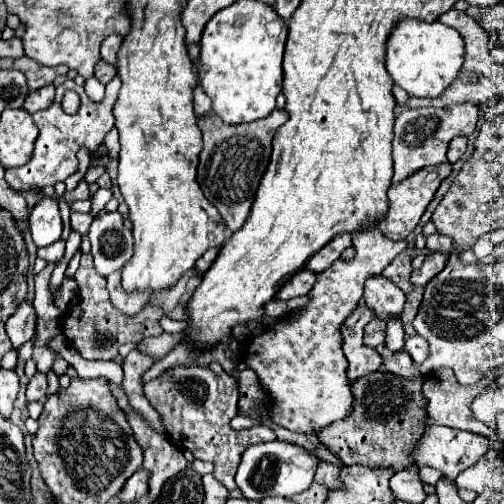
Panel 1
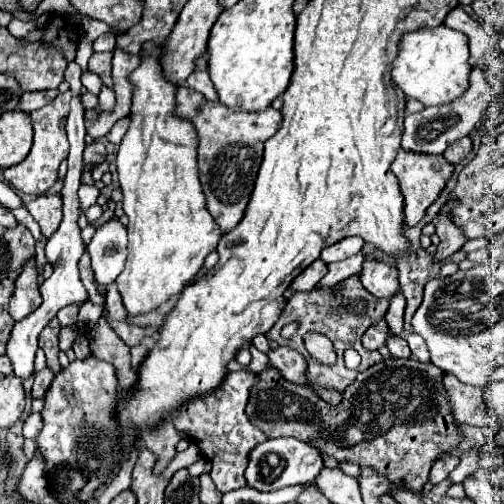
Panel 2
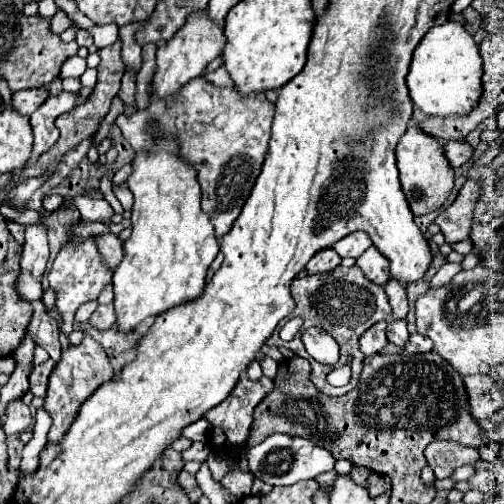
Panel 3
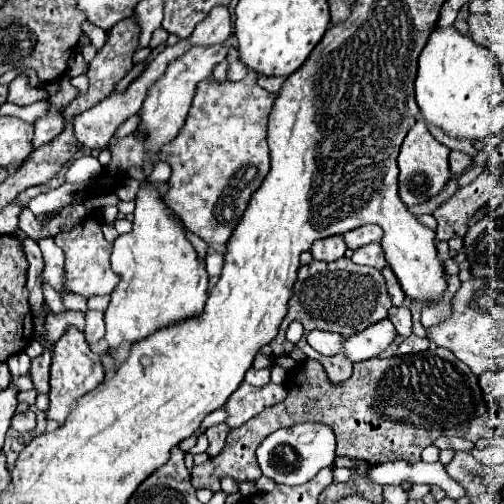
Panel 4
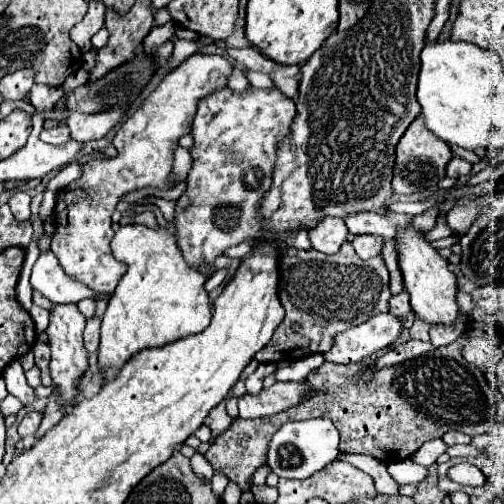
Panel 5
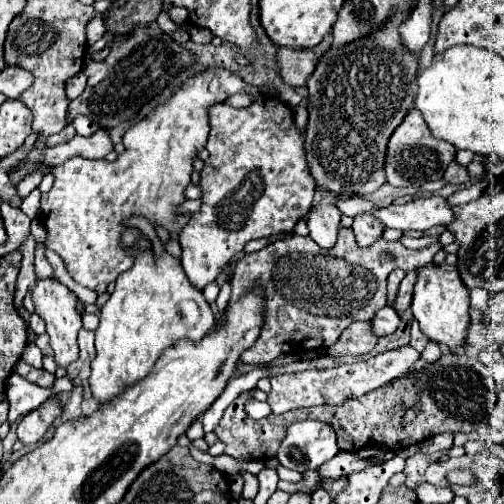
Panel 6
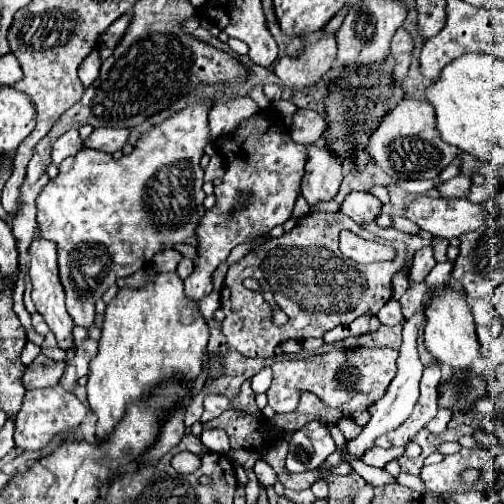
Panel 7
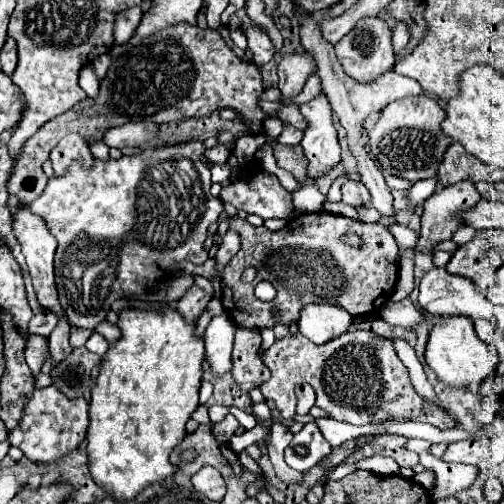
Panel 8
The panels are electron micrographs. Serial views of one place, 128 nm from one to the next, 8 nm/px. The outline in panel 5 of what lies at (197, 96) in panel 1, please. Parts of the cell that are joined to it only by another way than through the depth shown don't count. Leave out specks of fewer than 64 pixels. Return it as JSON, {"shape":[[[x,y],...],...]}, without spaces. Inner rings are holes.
{"shape":[[[248,72],[248,80],[254,88],[264,88],[264,90],[274,88],[274,82],[270,80],[270,76],[262,74],[262,72]]]}

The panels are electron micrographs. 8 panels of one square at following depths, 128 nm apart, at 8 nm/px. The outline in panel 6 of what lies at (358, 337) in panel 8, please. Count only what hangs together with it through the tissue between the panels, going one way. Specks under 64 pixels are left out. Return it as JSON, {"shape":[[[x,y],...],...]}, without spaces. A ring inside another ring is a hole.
{"shape":[[[402,346],[396,350],[388,350],[376,356],[370,356],[368,360],[360,360],[354,364],[338,364],[334,368],[322,368],[322,370],[304,370],[294,374],[278,374],[272,376],[272,390],[268,394],[268,404],[272,406],[272,414],[284,414],[288,410],[306,408],[314,404],[344,404],[346,400],[360,398],[368,394],[370,390],[376,390],[394,378],[400,378],[404,372],[412,368],[412,364],[420,358],[420,354],[412,346]]]}

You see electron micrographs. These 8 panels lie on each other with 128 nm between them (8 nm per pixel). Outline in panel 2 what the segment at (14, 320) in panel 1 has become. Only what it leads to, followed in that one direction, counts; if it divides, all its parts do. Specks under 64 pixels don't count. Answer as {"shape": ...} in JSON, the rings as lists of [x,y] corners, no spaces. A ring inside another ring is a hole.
{"shape":[[[28,258],[22,266],[20,276],[16,278],[16,290],[10,300],[10,316],[14,320],[22,320],[24,316],[32,313],[42,302],[38,282],[38,266],[36,258]]]}

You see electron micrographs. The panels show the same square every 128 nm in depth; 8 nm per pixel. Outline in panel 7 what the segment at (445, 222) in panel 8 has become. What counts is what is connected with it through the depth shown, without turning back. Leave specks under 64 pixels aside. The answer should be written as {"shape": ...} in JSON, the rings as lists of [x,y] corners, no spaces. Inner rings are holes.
{"shape":[[[458,174],[452,180],[440,184],[438,192],[442,198],[466,198],[470,194],[470,186],[472,186],[472,180],[464,174]],[[432,244],[430,246],[424,246],[420,248],[416,254],[414,254],[414,260],[412,260],[412,268],[408,272],[408,278],[410,282],[424,282],[424,278],[428,276],[428,272],[434,268],[436,260],[434,260],[434,248]]]}

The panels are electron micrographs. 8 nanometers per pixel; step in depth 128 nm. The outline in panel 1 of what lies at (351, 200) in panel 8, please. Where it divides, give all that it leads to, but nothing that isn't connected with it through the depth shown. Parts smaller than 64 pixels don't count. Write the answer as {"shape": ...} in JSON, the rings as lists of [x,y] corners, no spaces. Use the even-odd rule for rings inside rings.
{"shape":[[[370,276],[364,286],[364,300],[376,316],[398,316],[406,302],[404,292],[386,276]]]}

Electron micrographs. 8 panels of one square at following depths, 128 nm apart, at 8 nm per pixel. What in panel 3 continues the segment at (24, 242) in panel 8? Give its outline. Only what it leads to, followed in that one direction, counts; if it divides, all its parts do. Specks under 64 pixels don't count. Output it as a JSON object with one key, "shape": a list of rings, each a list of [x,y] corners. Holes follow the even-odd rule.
{"shape":[[[84,338],[82,344],[78,346],[68,346],[62,348],[62,358],[60,362],[54,366],[52,374],[50,374],[50,384],[48,384],[48,394],[46,394],[46,404],[44,408],[50,412],[52,416],[52,428],[50,428],[50,442],[56,442],[62,438],[62,434],[68,430],[68,426],[72,424],[80,404],[104,382],[108,382],[114,376],[110,358],[106,356],[106,352],[102,350],[102,346],[98,342],[94,342],[92,338]]]}

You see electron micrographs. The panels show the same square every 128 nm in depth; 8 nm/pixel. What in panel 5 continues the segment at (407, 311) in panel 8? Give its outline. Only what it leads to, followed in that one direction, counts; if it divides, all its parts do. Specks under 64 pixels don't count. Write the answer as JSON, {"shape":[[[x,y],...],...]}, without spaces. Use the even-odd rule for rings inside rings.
{"shape":[[[382,312],[372,316],[368,322],[350,328],[336,336],[334,346],[324,354],[328,362],[360,362],[366,356],[372,356],[380,348],[390,346],[400,336],[402,324],[390,312]]]}

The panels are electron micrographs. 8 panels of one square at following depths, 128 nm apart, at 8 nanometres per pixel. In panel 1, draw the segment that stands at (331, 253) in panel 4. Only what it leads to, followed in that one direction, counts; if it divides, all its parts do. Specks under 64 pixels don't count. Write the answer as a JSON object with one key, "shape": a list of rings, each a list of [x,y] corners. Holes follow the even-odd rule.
{"shape":[[[308,268],[300,270],[296,276],[292,276],[292,280],[288,280],[288,284],[284,284],[284,288],[280,288],[280,292],[276,294],[278,300],[290,300],[296,296],[304,296],[312,290],[312,284],[316,284],[316,272],[310,272]]]}

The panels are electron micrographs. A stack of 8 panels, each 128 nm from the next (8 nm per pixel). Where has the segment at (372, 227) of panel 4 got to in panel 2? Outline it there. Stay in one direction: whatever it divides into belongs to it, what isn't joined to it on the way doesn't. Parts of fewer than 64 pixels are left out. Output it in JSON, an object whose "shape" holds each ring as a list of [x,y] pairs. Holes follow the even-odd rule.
{"shape":[[[348,236],[348,238],[324,248],[320,260],[324,260],[326,264],[338,262],[338,260],[344,260],[348,256],[354,256],[354,254],[362,252],[362,248],[364,248],[364,240],[360,240],[360,236]]]}

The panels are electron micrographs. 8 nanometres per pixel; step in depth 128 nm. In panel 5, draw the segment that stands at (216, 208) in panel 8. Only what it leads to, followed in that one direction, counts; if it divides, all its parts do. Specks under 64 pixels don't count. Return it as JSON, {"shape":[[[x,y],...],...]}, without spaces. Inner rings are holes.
{"shape":[[[192,54],[186,58],[118,130],[112,142],[118,156],[110,160],[92,158],[84,162],[82,176],[58,192],[54,206],[56,234],[52,236],[52,252],[68,276],[86,284],[96,294],[114,292],[118,280],[128,268],[124,262],[118,262],[110,250],[110,240],[114,236],[112,214],[116,204],[126,194],[142,188],[170,190],[174,186],[172,164],[178,140],[192,132],[198,102],[204,96],[226,88],[230,74],[232,64],[224,56]]]}

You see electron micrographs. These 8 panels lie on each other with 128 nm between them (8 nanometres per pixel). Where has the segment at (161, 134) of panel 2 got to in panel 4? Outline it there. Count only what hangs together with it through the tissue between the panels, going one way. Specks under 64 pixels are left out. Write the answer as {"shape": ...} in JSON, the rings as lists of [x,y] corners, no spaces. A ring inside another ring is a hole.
{"shape":[[[144,186],[136,196],[132,232],[120,234],[114,240],[112,270],[116,270],[116,274],[120,274],[122,280],[114,288],[108,310],[104,312],[104,320],[106,320],[104,340],[110,350],[118,350],[122,342],[128,344],[140,342],[166,326],[184,322],[188,318],[198,318],[204,312],[204,304],[208,298],[208,272],[204,264],[198,262],[198,254],[194,246],[186,240],[182,228],[168,216],[166,204],[160,200],[160,194],[152,186]]]}

